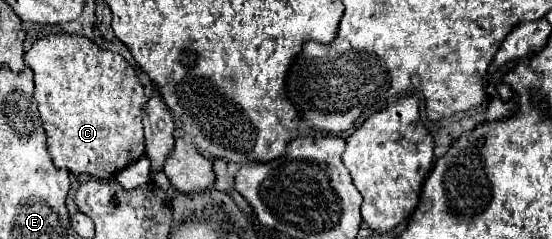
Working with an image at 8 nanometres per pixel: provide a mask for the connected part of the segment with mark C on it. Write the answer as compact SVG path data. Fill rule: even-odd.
M48 35L38 39L32 49L24 53L24 63L34 71L34 99L38 101L38 111L48 135L48 151L56 167L108 181L120 169L132 165L144 155L142 109L148 99L144 95L142 83L124 57L100 49L86 37Z

